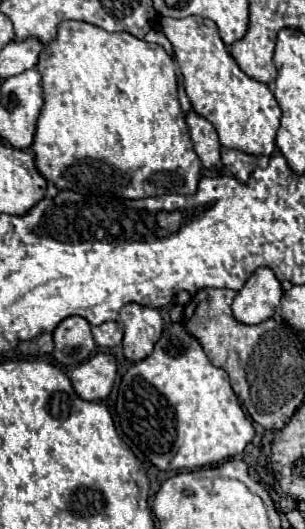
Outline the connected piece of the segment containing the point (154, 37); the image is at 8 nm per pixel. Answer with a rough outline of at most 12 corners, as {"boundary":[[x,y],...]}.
{"boundary":[[149,31],[145,41],[161,45],[169,55],[173,47],[161,31]]}

